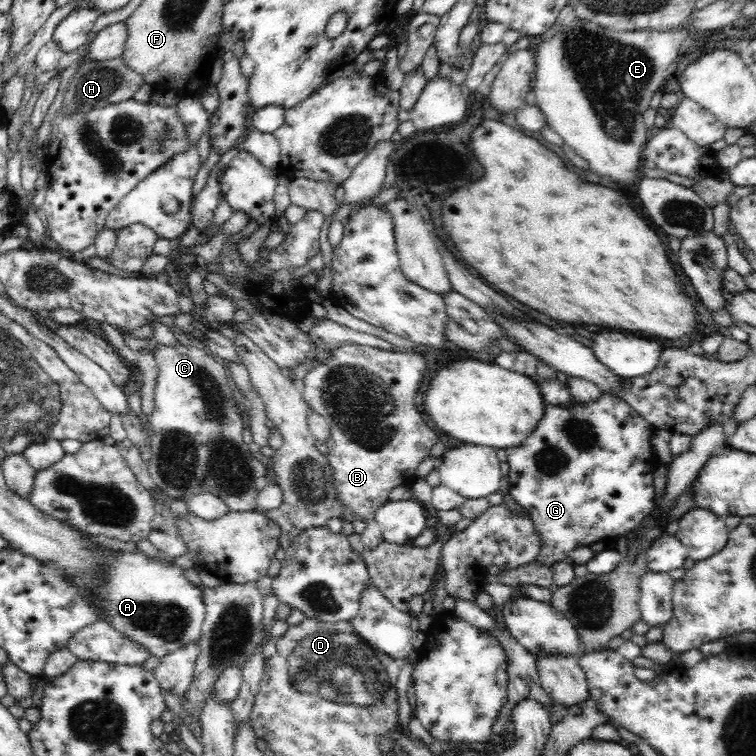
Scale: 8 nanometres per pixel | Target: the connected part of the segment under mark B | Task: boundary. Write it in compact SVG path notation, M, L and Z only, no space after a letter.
M345 344L331 351L331 356L324 363L311 368L298 384L306 404L326 419L330 429L325 443L328 450L326 456L333 472L334 491L343 507L340 519L344 522L359 519L366 524L361 534L366 548L376 548L383 541L381 527L375 520L378 510L388 504L394 489L413 483L419 464L430 455L438 442L436 432L424 424L422 414L414 404L424 372L426 362L422 354Z

